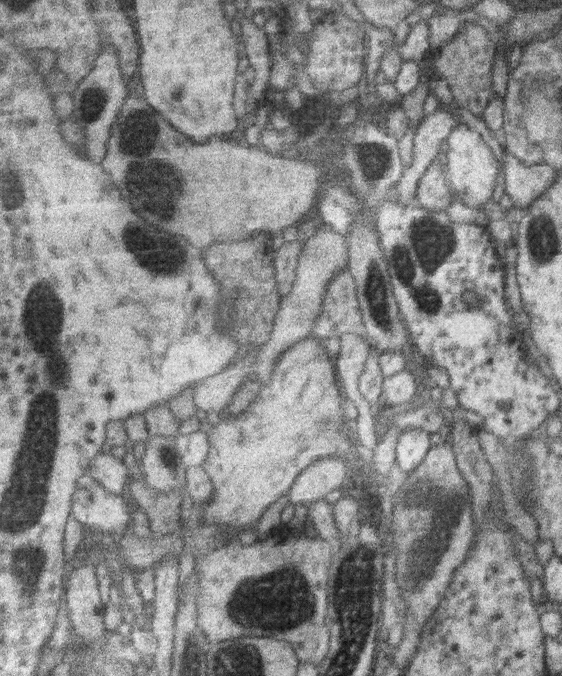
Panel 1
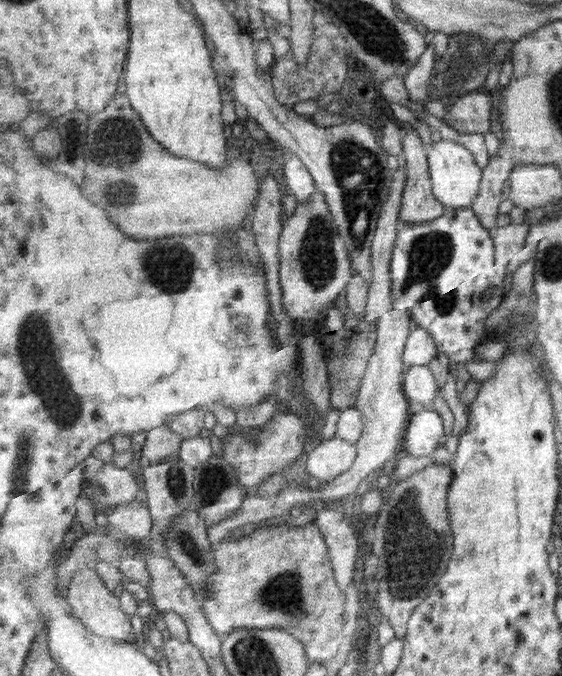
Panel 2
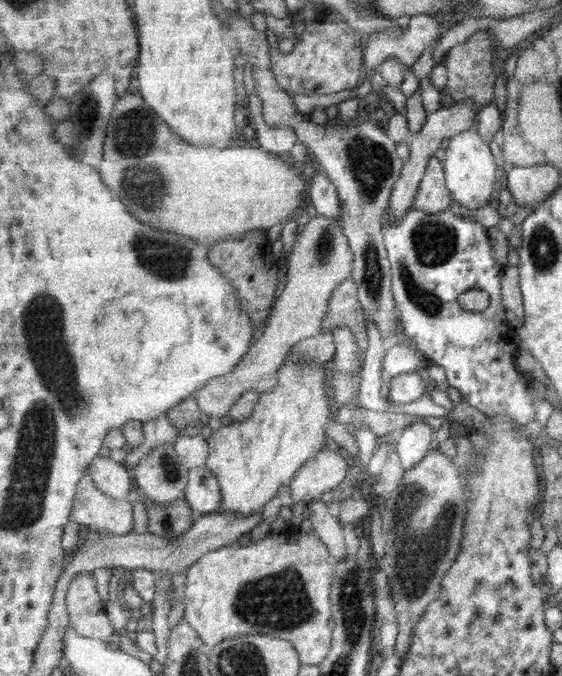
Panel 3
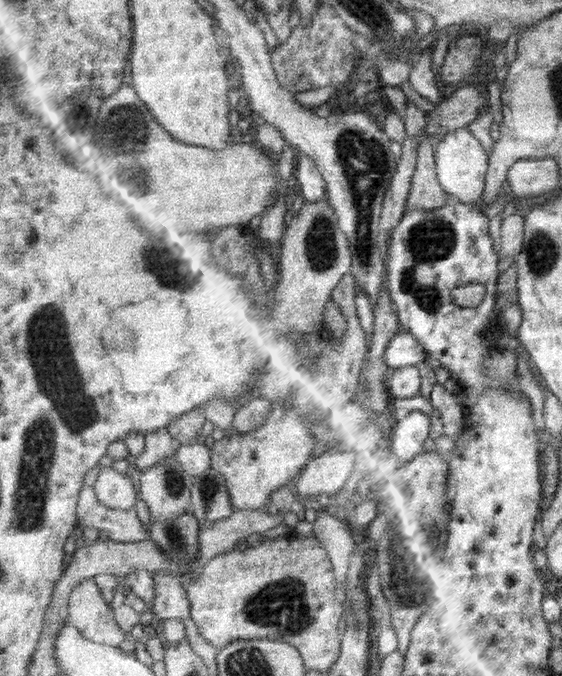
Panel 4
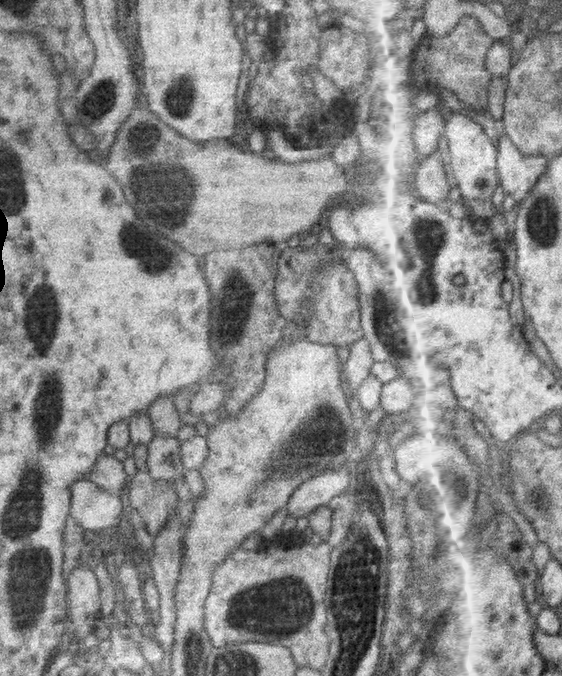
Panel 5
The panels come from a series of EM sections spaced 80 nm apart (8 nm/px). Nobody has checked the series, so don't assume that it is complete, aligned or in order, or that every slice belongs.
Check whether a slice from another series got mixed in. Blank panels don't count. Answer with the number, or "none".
none

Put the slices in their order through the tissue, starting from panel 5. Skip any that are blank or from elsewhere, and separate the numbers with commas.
5, 1, 3, 4, 2

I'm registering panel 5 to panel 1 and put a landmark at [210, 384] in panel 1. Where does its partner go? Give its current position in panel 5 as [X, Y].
[211, 390]

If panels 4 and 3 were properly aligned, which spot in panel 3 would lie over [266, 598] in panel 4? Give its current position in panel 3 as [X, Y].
[262, 592]

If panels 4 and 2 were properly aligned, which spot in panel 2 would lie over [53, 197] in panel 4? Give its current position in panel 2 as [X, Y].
[42, 195]

